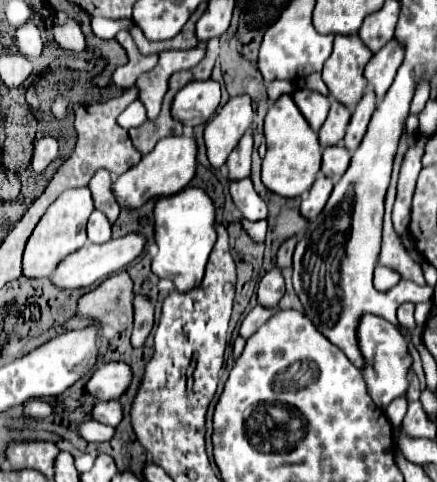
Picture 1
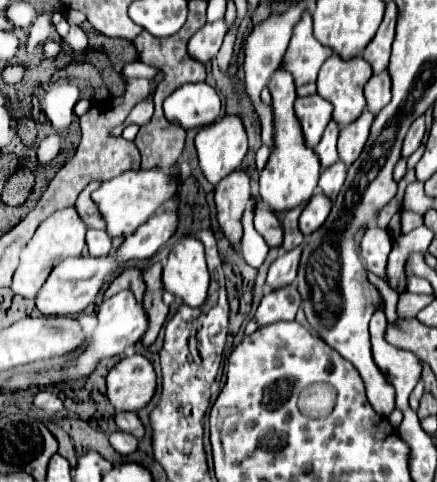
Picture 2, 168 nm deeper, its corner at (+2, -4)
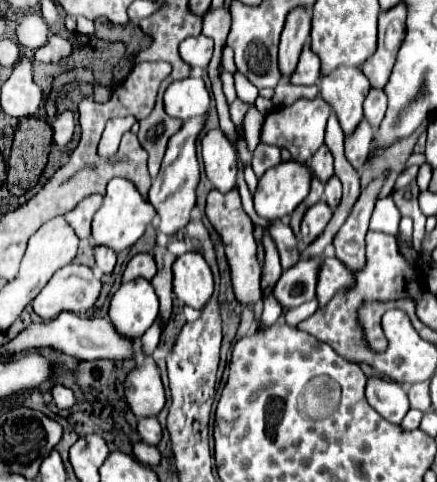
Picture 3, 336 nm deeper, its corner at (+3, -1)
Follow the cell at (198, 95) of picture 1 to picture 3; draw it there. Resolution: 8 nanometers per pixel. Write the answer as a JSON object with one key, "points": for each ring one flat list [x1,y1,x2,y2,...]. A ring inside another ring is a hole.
{"points":[[187,77,175,81,165,91,165,113,187,121,197,115,207,115,211,105,211,95,203,79]]}

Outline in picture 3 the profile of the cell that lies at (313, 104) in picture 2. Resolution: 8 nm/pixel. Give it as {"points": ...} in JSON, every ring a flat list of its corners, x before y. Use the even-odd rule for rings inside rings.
{"points":[[321,97,297,99,293,105,279,107,265,117,263,131,261,131,261,143,285,147,295,161,305,163,319,149,319,145,323,145,323,135,325,135,325,125,327,125,329,115,331,115,331,105,325,99]]}

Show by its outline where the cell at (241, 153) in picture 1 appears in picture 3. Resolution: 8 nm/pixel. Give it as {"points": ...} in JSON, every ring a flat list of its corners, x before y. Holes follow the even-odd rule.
{"points":[[213,189,207,195,207,219,213,225,213,229,221,235,223,247,225,247,225,255,231,267,231,281,233,281,233,289,235,295,241,303,253,303,257,307,261,307,261,287,259,287,259,279,261,279,261,267,257,263,257,245,253,239,253,223,249,219,249,215,243,211,241,207,241,195,235,189,221,193,217,189]]}

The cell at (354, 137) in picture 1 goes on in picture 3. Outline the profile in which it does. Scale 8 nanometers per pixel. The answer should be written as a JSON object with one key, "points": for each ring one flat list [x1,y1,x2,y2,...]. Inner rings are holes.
{"points":[[363,119,357,125,357,129,345,139,345,157,355,169,359,169,367,161,371,143,373,143,373,127,367,123,367,119]]}

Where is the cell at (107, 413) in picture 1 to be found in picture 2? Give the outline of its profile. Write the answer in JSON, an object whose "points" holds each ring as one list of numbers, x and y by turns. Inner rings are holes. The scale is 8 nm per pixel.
{"points":[[120,412,120,414,116,414,116,424,118,424,118,428,122,432,128,432,128,434,136,436,138,440,144,436,144,424,140,422,138,414,134,414,134,412]]}

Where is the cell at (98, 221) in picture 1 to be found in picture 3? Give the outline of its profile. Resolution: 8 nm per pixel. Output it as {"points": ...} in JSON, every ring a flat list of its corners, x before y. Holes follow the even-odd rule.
{"points":[[97,245,97,247,93,247,93,253,95,253,95,265,101,269,101,273,111,273,115,267,115,261,117,261,115,251,109,247]]}

